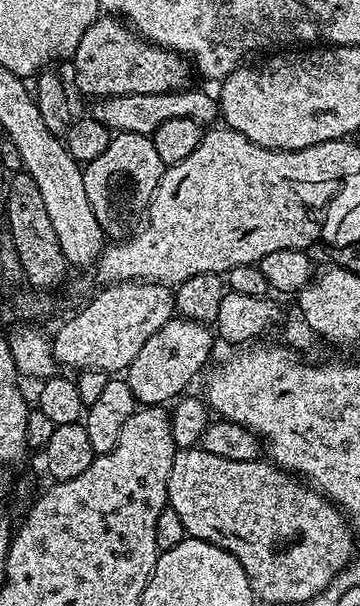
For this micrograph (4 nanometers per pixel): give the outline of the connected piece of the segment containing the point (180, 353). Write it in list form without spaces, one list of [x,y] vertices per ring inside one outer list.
[[[174,315],[165,325],[158,327],[158,331],[146,339],[142,351],[134,355],[134,363],[130,363],[126,370],[128,386],[134,391],[137,402],[141,406],[163,406],[179,398],[187,390],[184,388],[200,372],[205,372],[204,364],[212,357],[212,341],[214,342],[213,330],[203,321],[191,321]]]

